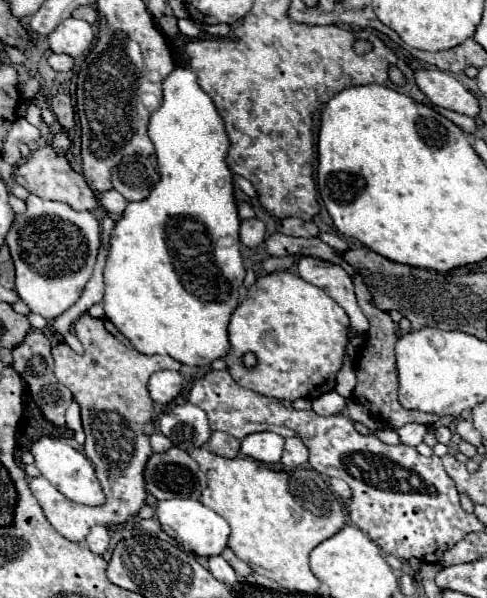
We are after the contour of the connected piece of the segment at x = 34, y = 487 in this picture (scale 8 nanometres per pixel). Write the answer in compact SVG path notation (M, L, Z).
M83 313L83 317L79 317L73 327L85 353L77 355L67 343L55 345L51 351L55 359L55 377L73 393L73 401L81 407L83 431L87 435L87 441L83 445L87 459L95 469L109 471L109 491L105 491L107 499L101 507L71 503L45 477L29 479L29 487L49 523L63 537L79 543L87 537L91 525L121 525L137 515L139 509L147 503L143 469L147 465L147 457L151 457L153 453L149 437L155 431L153 401L147 391L147 381L155 371L161 369L179 371L181 363L171 359L169 355L147 357L139 353L127 341L127 337L123 337L105 317L95 319L89 313Z

